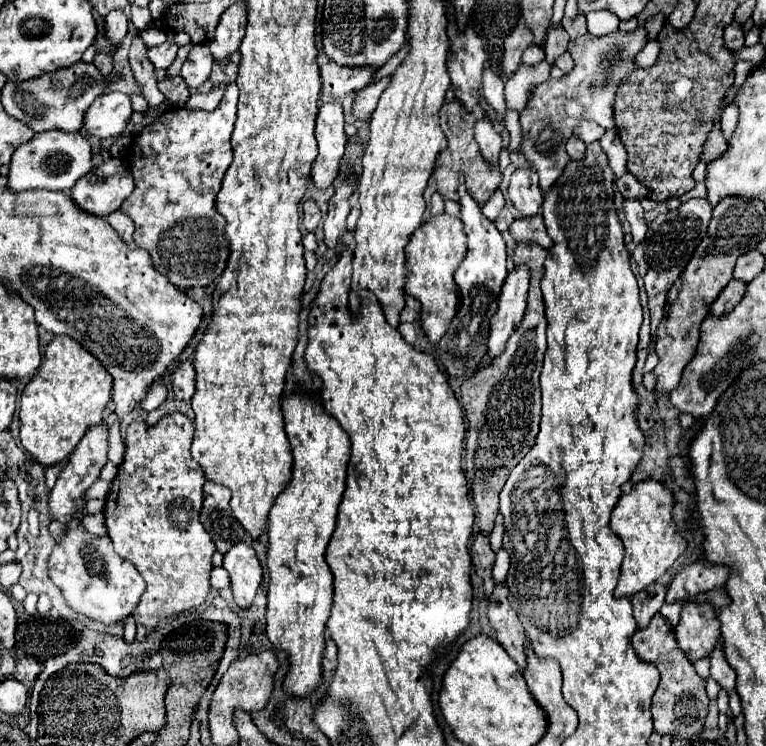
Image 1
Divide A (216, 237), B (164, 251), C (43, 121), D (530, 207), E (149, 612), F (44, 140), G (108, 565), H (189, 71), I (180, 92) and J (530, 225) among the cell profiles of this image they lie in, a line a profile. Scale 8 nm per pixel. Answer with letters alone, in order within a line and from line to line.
A B
C
D
E
F
G
H
I
J

